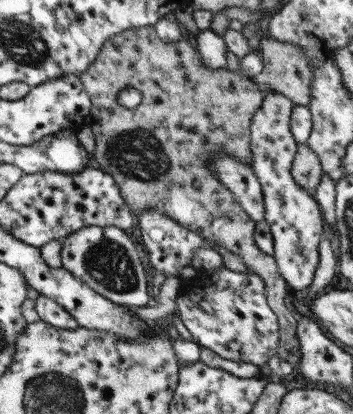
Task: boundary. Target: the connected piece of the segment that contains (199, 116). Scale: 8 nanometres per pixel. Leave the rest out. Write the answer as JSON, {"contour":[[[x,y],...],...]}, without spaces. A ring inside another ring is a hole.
{"contour":[[[154,26],[128,28],[106,40],[100,49],[100,54],[79,77],[84,90],[90,95],[91,108],[87,125],[94,133],[96,150],[93,155],[100,164],[100,170],[112,176],[122,198],[137,216],[148,210],[162,210],[162,214],[191,229],[191,232],[196,232],[200,237],[223,246],[225,250],[243,261],[249,270],[263,278],[267,304],[276,313],[279,322],[277,356],[297,368],[302,355],[297,336],[298,316],[285,299],[288,284],[279,274],[273,256],[261,252],[256,247],[253,238],[256,221],[248,216],[240,202],[236,200],[236,196],[208,168],[208,161],[216,157],[218,150],[236,157],[242,163],[252,164],[250,123],[252,115],[263,102],[263,93],[258,90],[258,86],[230,68],[214,70],[206,67],[202,63],[198,49],[188,39],[164,42],[157,36]],[[124,88],[136,89],[144,96],[150,96],[146,100],[152,100],[156,106],[138,105],[136,108],[127,109],[118,103],[118,94]]]}

